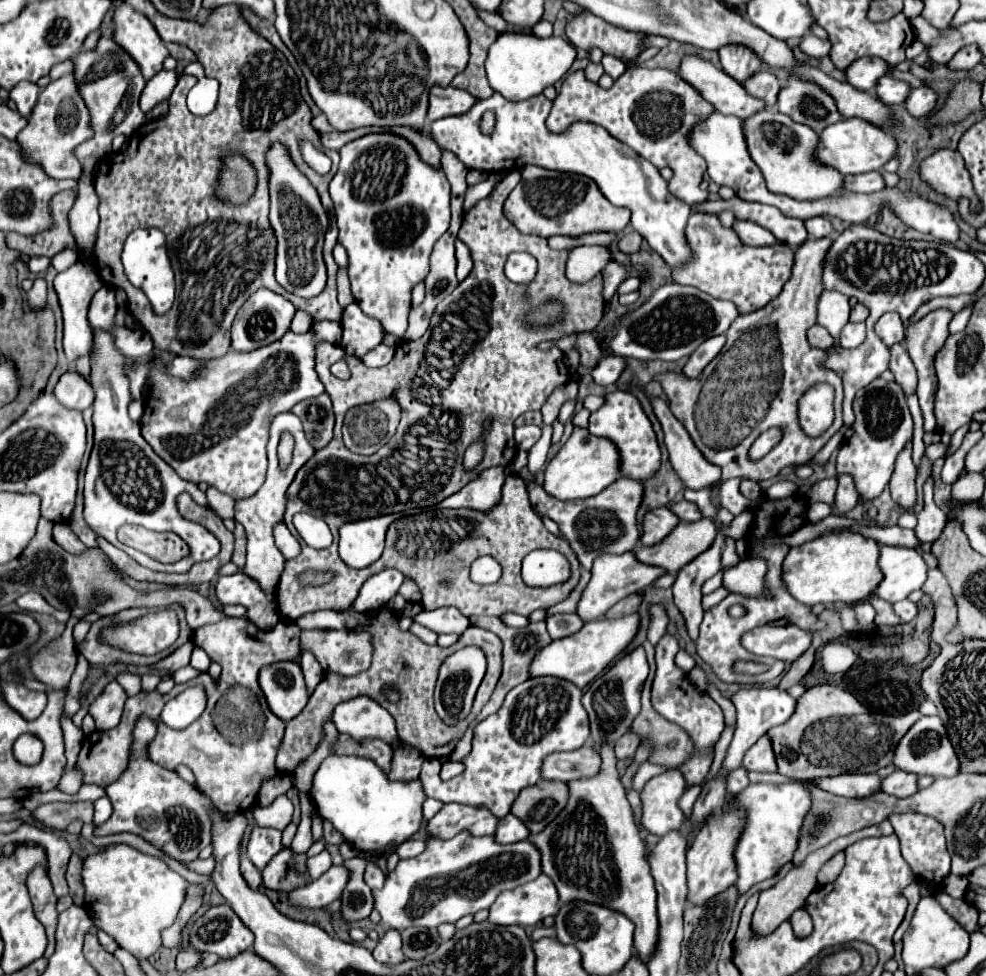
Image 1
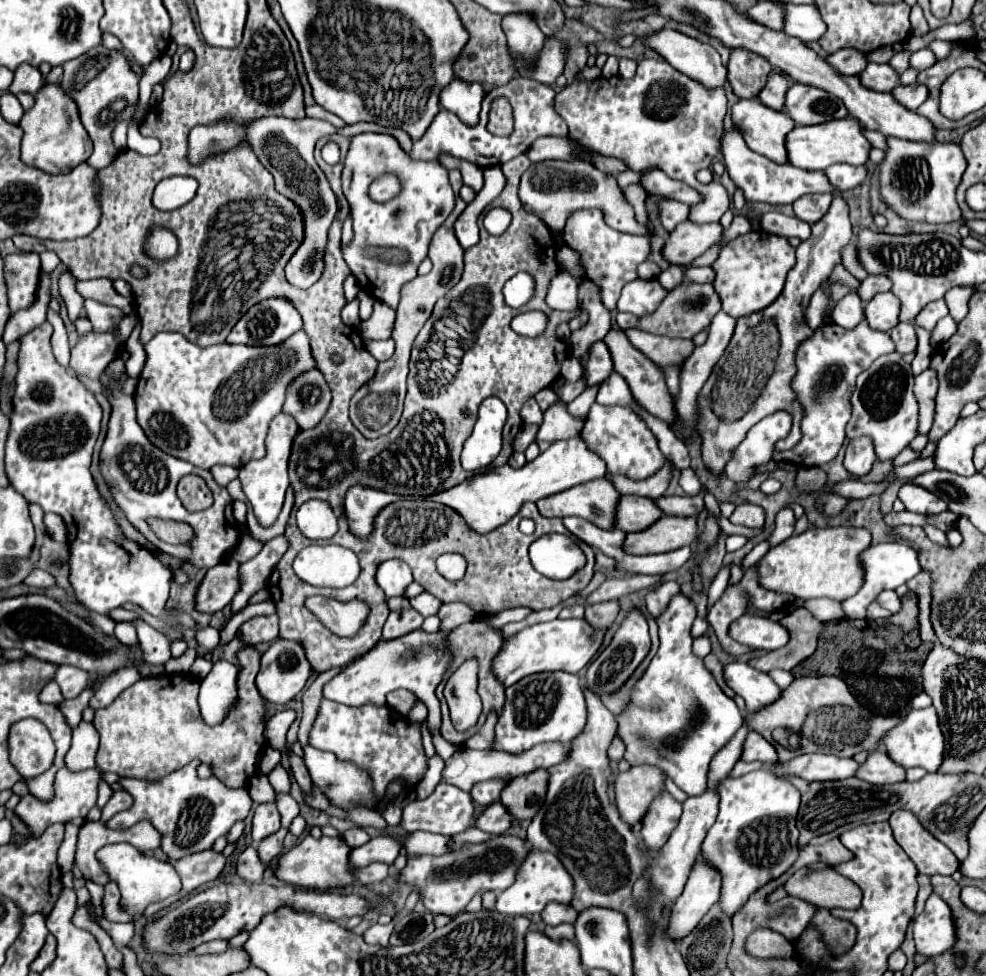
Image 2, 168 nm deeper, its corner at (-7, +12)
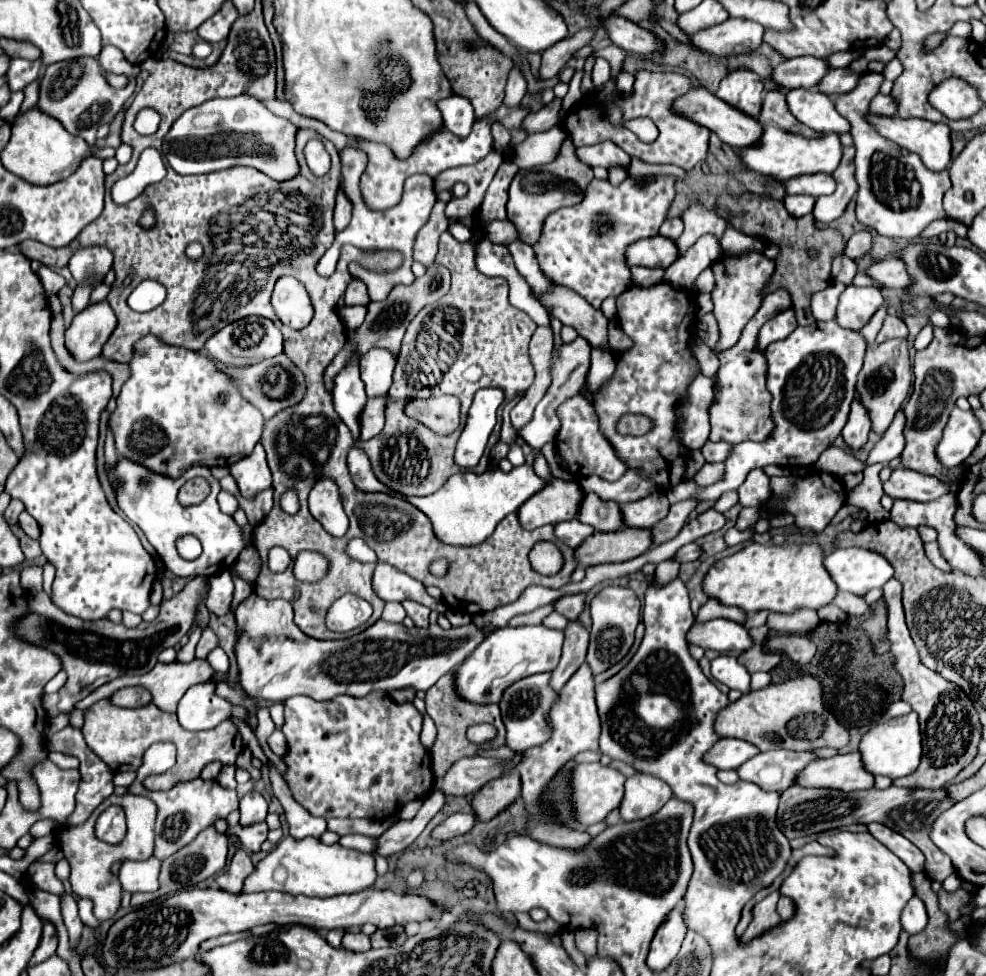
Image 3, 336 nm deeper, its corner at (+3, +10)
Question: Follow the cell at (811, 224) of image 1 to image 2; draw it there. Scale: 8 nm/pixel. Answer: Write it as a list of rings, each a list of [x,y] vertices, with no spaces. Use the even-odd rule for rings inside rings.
[[[816,193],[816,195],[804,195],[802,199],[794,201],[794,215],[806,223],[816,223],[820,221],[828,207],[832,203],[832,195],[830,193]]]

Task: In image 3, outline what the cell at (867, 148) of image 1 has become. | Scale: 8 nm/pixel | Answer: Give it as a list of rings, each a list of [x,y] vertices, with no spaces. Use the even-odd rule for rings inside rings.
[[[764,127],[758,145],[750,145],[738,151],[742,165],[758,175],[788,181],[798,175],[812,175],[812,173],[832,173],[842,157],[842,143],[836,133],[824,135],[822,139],[806,139],[796,133],[788,133],[776,127]]]

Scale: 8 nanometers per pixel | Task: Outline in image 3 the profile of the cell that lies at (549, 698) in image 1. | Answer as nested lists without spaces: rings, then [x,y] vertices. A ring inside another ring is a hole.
[[[550,673],[544,675],[530,675],[522,681],[516,681],[504,691],[504,697],[500,701],[502,709],[502,721],[506,725],[506,745],[514,751],[524,751],[530,747],[536,747],[550,737],[550,725],[548,725],[548,711],[552,707],[552,701],[558,697],[550,685]]]

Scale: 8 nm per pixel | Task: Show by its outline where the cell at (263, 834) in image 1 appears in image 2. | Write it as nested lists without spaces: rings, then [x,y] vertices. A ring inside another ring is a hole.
[[[276,803],[258,805],[254,811],[254,821],[252,821],[254,845],[258,845],[262,839],[274,835],[280,827],[282,827],[282,823],[280,823],[280,813],[276,809]]]

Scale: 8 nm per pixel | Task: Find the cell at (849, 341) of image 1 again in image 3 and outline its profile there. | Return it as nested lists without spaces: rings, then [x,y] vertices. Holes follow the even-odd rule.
[[[834,281],[832,285],[828,285],[828,289],[814,293],[810,297],[810,309],[812,315],[816,317],[816,321],[830,321],[836,315],[836,305],[838,305],[838,297],[844,291],[844,283]]]

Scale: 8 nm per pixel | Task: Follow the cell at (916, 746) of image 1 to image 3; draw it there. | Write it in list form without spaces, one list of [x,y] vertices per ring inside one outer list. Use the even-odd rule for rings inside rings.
[[[912,711],[908,715],[886,719],[874,725],[870,731],[862,735],[858,749],[862,755],[864,767],[872,775],[884,775],[890,779],[898,779],[898,777],[906,777],[908,773],[914,773],[922,757],[922,735],[920,735],[920,725],[918,725],[918,715]]]

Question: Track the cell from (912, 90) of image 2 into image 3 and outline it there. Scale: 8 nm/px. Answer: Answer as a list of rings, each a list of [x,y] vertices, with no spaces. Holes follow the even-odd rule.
[[[876,95],[870,103],[870,113],[880,117],[894,117],[896,113],[896,101],[888,95]]]

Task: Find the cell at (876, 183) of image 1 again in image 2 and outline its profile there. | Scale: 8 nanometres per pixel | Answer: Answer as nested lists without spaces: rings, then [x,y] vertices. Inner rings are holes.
[[[832,165],[826,169],[826,175],[838,191],[846,191],[846,189],[854,189],[862,185],[862,181],[868,177],[868,167],[866,165],[860,165],[860,167]]]

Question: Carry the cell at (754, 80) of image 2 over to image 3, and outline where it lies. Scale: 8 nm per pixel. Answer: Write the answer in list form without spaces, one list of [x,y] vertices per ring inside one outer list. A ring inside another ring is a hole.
[[[736,69],[722,79],[716,97],[750,117],[758,117],[762,109],[762,91],[764,85],[756,73]]]

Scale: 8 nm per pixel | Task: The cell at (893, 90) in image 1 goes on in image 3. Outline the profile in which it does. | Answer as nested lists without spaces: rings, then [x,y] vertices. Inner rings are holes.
[[[830,69],[816,85],[816,89],[820,93],[826,95],[840,95],[840,93],[848,93],[856,87],[860,79],[860,73],[850,71],[850,69]]]

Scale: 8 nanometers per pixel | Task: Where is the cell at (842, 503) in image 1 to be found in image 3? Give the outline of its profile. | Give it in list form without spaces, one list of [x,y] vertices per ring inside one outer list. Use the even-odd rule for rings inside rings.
[[[860,397],[852,401],[848,423],[842,429],[842,437],[850,449],[860,449],[868,441],[868,433],[872,429],[872,421],[868,417],[868,409],[860,405]]]

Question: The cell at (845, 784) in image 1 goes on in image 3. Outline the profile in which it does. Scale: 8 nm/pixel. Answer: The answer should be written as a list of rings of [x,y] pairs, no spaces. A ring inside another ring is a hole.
[[[768,751],[758,753],[756,757],[740,765],[736,773],[742,781],[756,783],[764,791],[784,791],[794,783],[798,771],[804,769],[810,759],[816,759],[816,755],[806,751]]]

